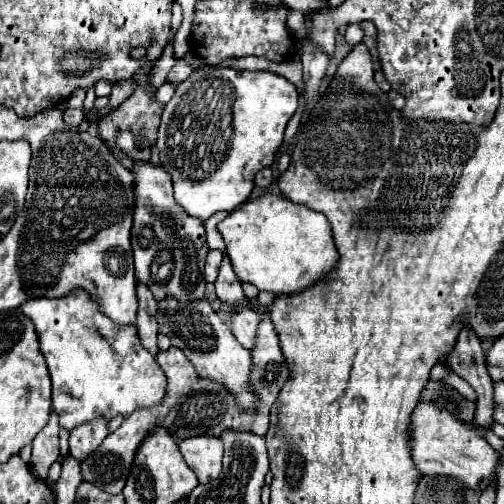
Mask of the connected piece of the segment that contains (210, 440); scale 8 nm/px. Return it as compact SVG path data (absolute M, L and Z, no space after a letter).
M212 435L196 437L174 437L180 453L184 455L190 469L196 473L200 483L210 483L220 475L222 469L222 441Z

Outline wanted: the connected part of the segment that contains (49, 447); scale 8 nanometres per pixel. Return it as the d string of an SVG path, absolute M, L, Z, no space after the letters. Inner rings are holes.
M52 411L48 425L36 435L36 441L32 441L32 459L30 469L36 477L46 479L46 473L54 461L60 459L60 445L58 445L58 415Z

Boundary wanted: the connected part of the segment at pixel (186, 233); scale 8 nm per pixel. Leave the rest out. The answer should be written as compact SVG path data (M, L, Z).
M138 161L132 169L136 177L136 209L132 225L132 251L136 279L144 283L156 299L170 297L178 303L196 303L204 299L204 259L208 253L202 221L188 217L174 201L172 181L162 167Z

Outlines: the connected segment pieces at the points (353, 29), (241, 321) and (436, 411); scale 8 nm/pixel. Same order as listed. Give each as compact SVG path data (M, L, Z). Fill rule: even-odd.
M350 25L348 29L346 29L346 35L344 35L344 39L346 39L346 43L350 45L350 47L354 47L354 45L358 45L360 41L362 41L362 29L358 27L358 25Z
M242 307L230 323L230 329L234 333L234 337L238 339L238 343L246 349L254 349L256 343L256 329L260 325L260 313L250 309L250 307Z
M418 403L412 411L410 427L410 453L422 475L448 475L462 481L466 487L480 491L490 481L496 481L494 467L500 455L472 427L460 423L446 409L440 409L434 403Z

